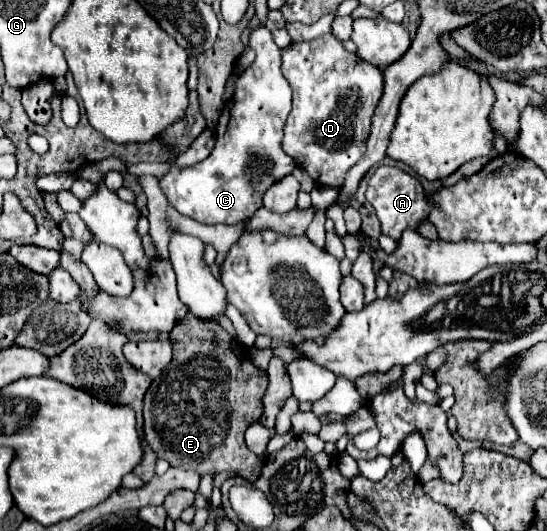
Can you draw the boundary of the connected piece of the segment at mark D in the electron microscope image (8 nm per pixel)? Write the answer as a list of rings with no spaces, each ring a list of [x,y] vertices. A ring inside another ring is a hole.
[[[331,34],[293,44],[283,52],[281,70],[293,88],[293,108],[285,124],[283,150],[317,184],[341,188],[345,174],[365,154],[371,118],[383,94],[383,72],[347,52]]]

